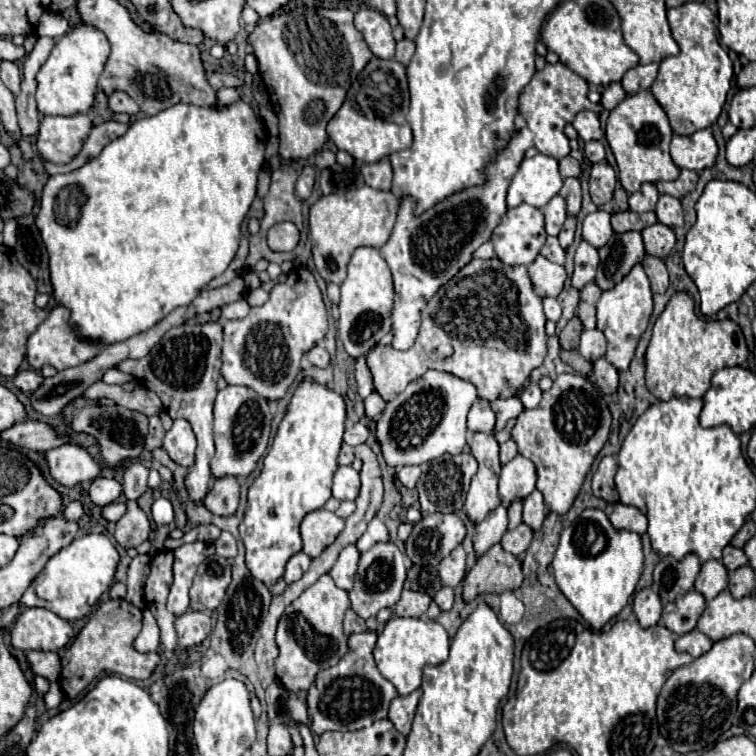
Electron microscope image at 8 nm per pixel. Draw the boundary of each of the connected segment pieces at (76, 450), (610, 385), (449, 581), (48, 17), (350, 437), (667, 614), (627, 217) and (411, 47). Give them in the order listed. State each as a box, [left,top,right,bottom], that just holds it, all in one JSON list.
[[45,444,101,486],[593,358,619,394],[437,546,465,588],[37,10,69,40],[343,418,369,446],[663,590,705,634],[611,212,643,232],[395,40,415,66]]

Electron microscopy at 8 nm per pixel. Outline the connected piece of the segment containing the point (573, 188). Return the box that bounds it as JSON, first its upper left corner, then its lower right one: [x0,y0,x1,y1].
[559,178,581,216]

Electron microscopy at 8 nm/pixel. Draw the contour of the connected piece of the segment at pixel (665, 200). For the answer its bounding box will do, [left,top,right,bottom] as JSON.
[657,196,683,228]

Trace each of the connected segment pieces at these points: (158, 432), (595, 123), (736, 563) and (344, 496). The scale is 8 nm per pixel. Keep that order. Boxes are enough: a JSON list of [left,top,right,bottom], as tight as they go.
[[145,416,165,452],[573,112,603,142],[723,546,749,572],[333,466,359,500]]

